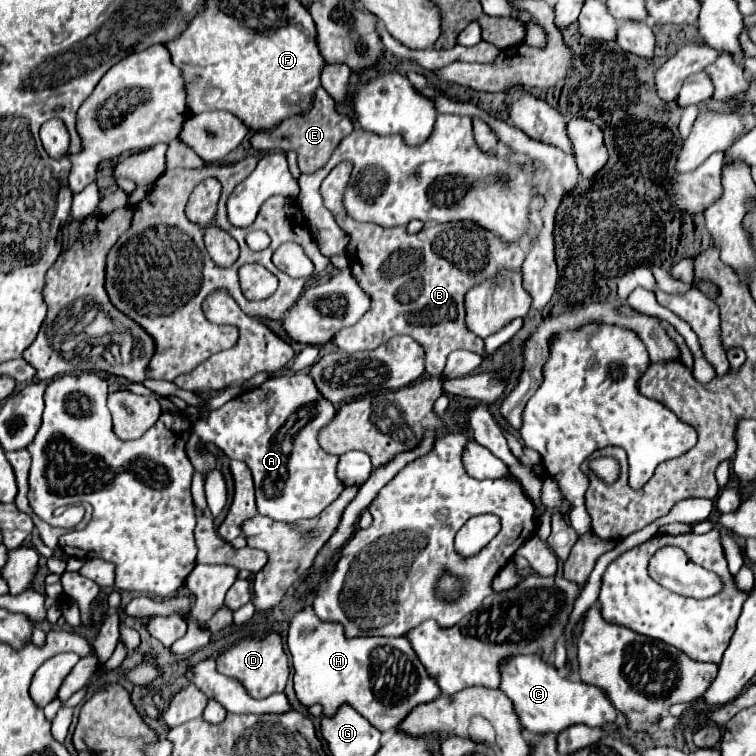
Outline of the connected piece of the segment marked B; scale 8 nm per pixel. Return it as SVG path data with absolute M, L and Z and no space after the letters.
M339 163L323 181L323 199L325 199L325 207L335 215L337 225L349 235L347 257L351 263L351 271L359 287L369 295L371 309L355 325L337 331L333 337L333 343L345 353L355 353L355 351L371 351L381 343L385 343L387 339L391 339L393 335L411 335L415 341L421 343L425 351L425 373L431 377L441 377L447 355L457 349L485 355L483 339L471 333L465 323L465 293L475 285L495 277L499 271L521 271L525 253L519 247L519 243L505 243L493 231L485 231L473 221L439 223L439 225L423 227L415 235L409 235L405 227L385 229L373 223L357 223L345 215L341 199L337 199L337 195L343 195L343 189L345 189L343 179L349 181L349 173L351 173L351 165Z

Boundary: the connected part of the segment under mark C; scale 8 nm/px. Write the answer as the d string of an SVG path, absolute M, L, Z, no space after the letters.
M539 651L531 655L509 655L505 659L505 667L509 665L513 665L517 671L501 671L499 689L511 699L523 729L531 733L559 733L575 723L601 727L603 723L615 721L617 709L611 705L609 697L603 695L601 687L591 687L587 683L561 677L555 665L545 661Z

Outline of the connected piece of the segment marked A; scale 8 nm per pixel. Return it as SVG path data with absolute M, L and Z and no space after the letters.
M291 373L267 379L261 387L237 395L221 409L211 411L207 419L197 419L191 425L191 433L195 433L203 443L213 443L215 447L219 447L229 459L239 459L247 463L255 479L259 515L265 515L273 521L293 523L303 517L317 517L345 489L345 485L337 477L339 457L325 453L317 443L319 429L335 415L335 411L337 409L333 407L333 403L329 403L319 393L311 375Z

